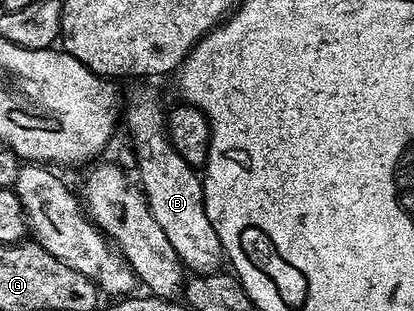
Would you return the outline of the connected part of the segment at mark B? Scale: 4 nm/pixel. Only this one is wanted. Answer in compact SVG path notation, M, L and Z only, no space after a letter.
M137 92L129 100L129 109L123 112L123 128L129 131L133 139L133 152L137 155L137 172L141 175L139 187L145 193L145 201L159 226L163 226L163 234L167 234L171 246L175 246L175 254L179 254L181 263L193 274L204 274L218 271L223 264L223 253L219 234L215 234L215 226L211 226L211 218L205 213L203 186L198 169L193 168L183 158L179 158L179 150L171 146L165 130L166 109L149 92Z

